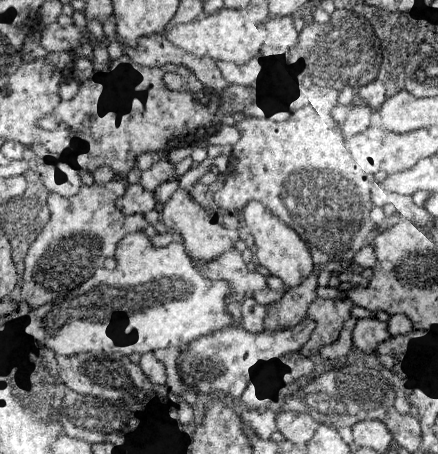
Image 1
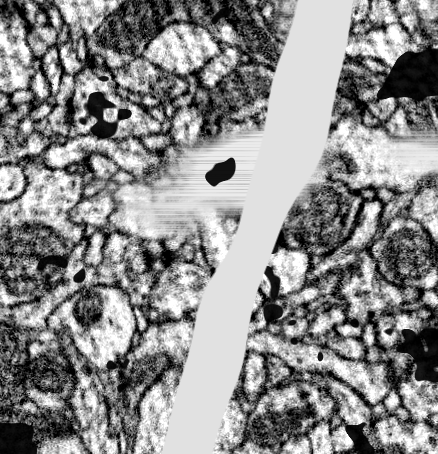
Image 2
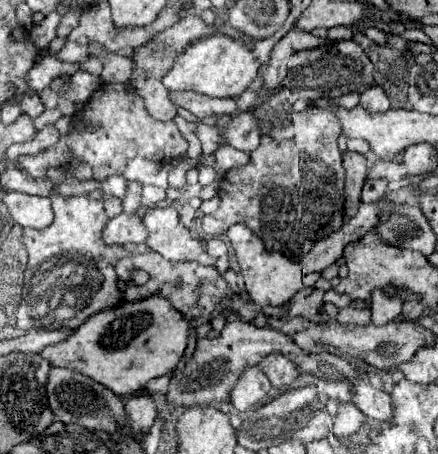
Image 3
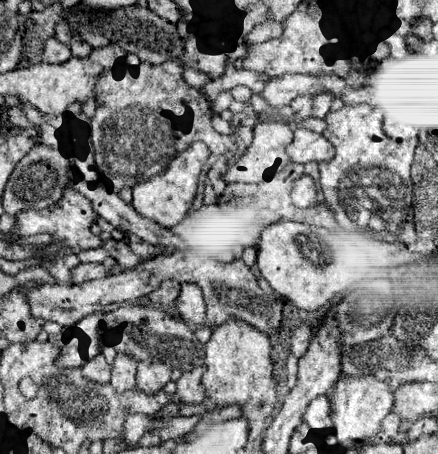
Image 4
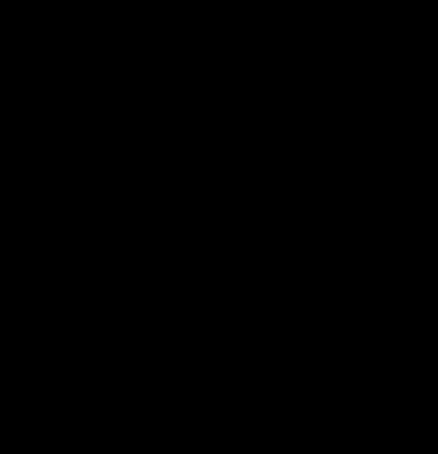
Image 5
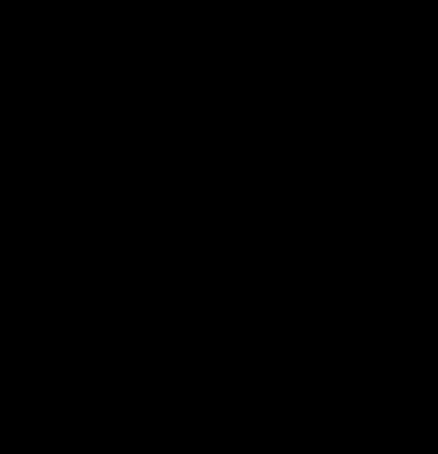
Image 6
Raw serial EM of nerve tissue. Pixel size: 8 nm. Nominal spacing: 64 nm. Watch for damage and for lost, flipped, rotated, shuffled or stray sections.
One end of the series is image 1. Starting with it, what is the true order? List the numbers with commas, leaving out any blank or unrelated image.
1, 3, 4, 2

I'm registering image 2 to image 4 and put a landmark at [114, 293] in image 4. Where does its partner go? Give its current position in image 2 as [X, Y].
[331, 366]

